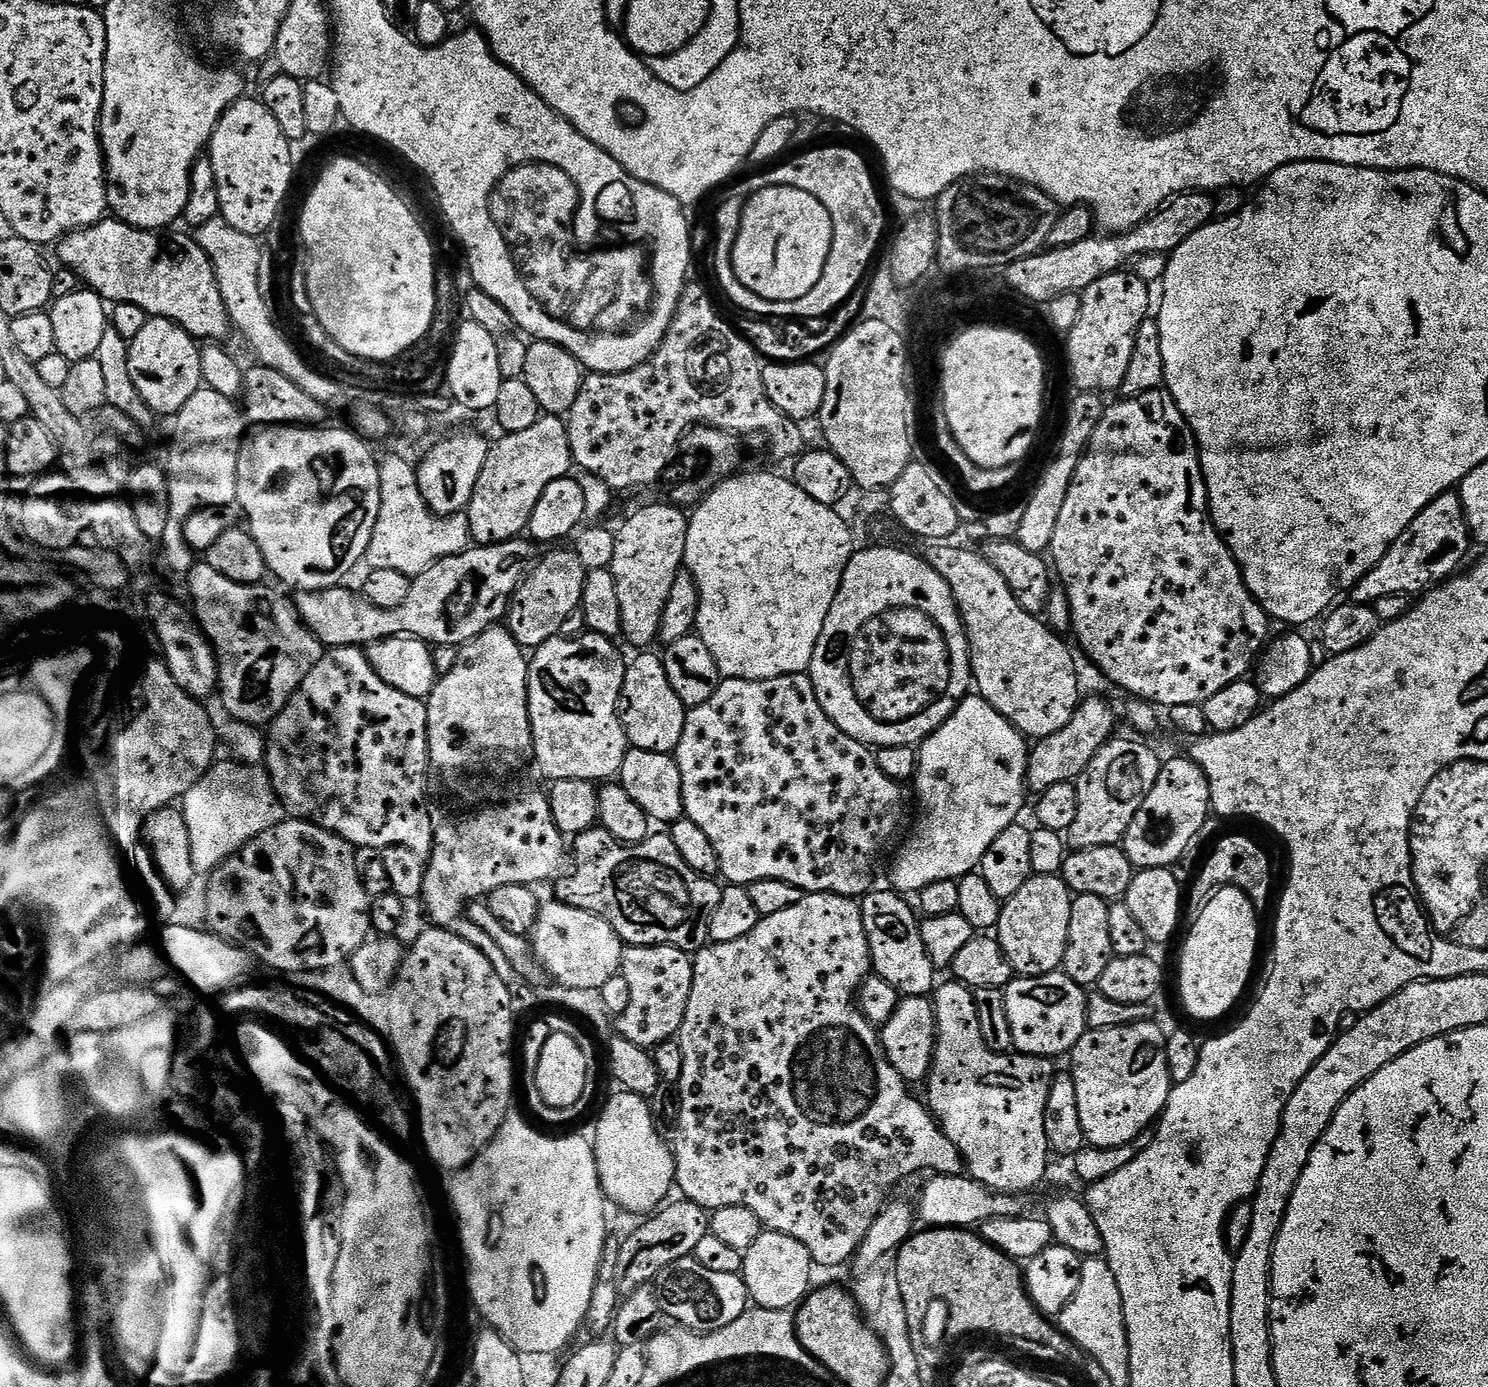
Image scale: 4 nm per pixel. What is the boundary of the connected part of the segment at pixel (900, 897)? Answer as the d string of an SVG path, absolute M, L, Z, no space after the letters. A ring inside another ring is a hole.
M895 890L887 891L880 893L877 891L871 897L872 904L876 907L876 924L874 920L874 927L870 932L870 939L874 945L875 971L879 979L894 986L896 991L905 997L931 997L938 984L938 979L936 980L938 969L932 961L932 955L928 952L927 942L924 940L921 917L913 901L912 904L908 901L911 899L907 895Z

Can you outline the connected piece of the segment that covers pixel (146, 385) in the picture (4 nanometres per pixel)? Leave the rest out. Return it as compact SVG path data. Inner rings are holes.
M167 316L149 318L146 326L130 340L130 362L136 375L136 388L156 412L175 414L202 387L202 351L197 337Z

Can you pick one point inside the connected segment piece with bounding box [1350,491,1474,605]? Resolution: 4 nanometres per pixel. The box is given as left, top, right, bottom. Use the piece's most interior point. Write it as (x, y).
(1429, 552)

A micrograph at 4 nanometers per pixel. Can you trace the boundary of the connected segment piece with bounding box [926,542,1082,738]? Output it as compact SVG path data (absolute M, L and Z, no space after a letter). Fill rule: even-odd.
M952 542L929 548L928 563L951 586L965 619L979 695L1028 738L1043 738L1070 724L1082 703L1080 672L1071 650L1040 621L1039 615L1022 607L1016 591L987 556L955 548Z

